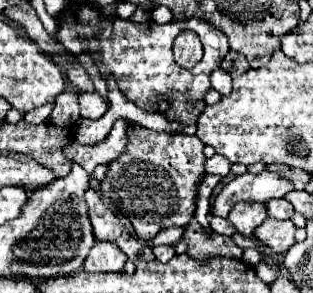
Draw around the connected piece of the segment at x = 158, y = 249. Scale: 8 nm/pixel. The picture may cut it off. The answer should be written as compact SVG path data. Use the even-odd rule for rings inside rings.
M154 245L154 247L152 247L152 253L154 253L154 257L156 257L158 261L162 261L162 263L168 263L168 261L176 255L174 247L170 247L170 245Z

